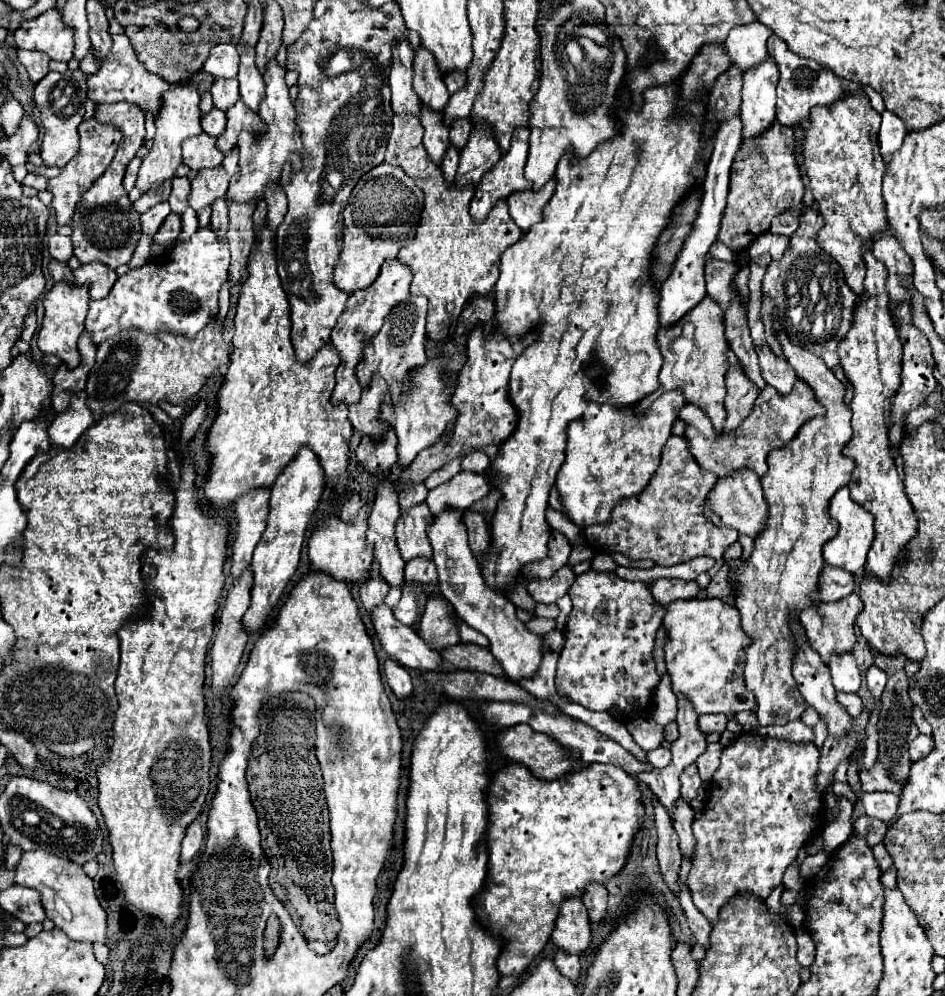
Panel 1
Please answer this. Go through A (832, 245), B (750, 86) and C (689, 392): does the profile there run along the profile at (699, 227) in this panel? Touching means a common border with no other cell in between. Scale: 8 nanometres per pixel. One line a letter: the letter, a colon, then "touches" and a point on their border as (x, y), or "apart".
A: apart
B: touches (741, 127)
C: touches (684, 314)

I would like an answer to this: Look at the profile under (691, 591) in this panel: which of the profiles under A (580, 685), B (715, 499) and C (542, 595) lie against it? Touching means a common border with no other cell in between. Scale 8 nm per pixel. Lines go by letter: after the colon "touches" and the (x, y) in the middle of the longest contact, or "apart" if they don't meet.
A: touches (654, 596)
B: apart
C: apart

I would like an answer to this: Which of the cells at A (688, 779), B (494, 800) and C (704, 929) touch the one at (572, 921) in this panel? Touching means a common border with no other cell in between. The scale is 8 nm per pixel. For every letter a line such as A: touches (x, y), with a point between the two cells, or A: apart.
A: apart
B: touches (558, 913)
C: apart

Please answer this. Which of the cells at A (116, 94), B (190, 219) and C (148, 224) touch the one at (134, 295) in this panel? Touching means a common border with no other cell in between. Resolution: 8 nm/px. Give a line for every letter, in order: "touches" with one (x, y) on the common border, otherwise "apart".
A: apart
B: touches (184, 240)
C: apart

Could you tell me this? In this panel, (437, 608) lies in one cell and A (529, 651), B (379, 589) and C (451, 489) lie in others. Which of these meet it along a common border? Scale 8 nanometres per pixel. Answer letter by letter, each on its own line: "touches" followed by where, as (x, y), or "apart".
A: touches (449, 603)
B: apart
C: apart

